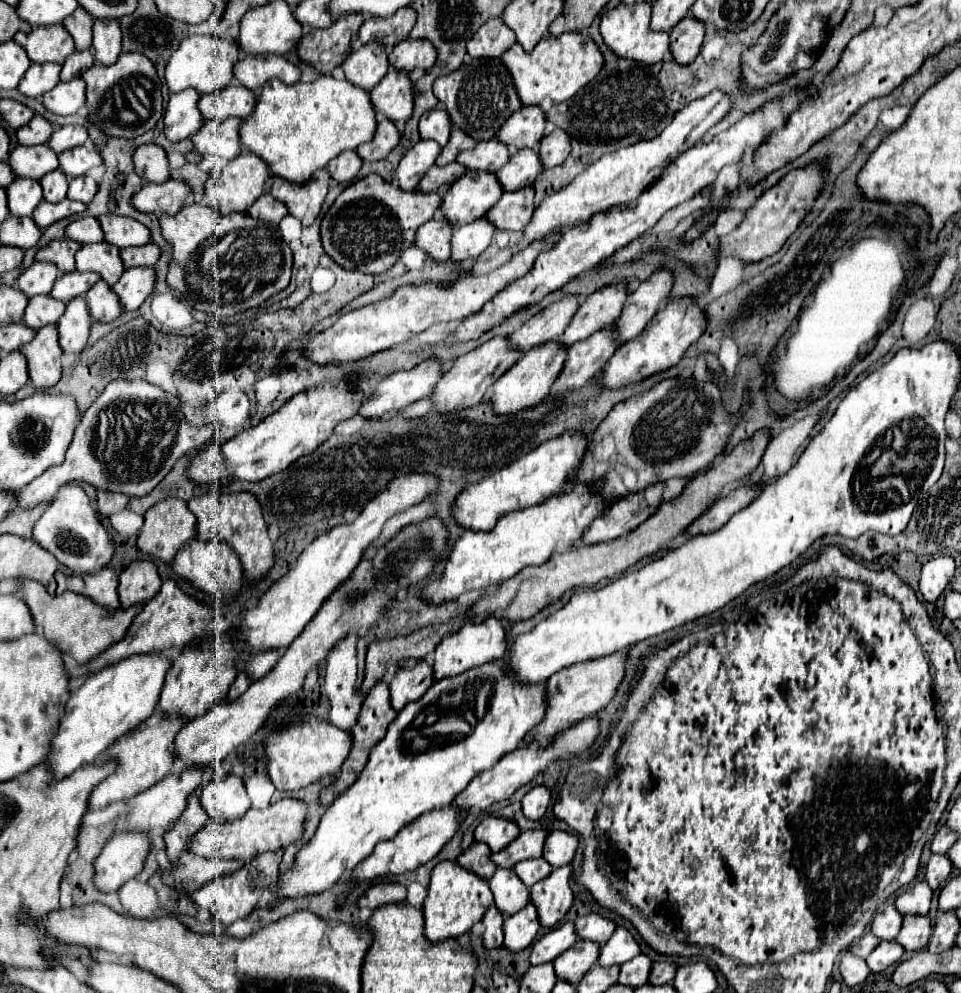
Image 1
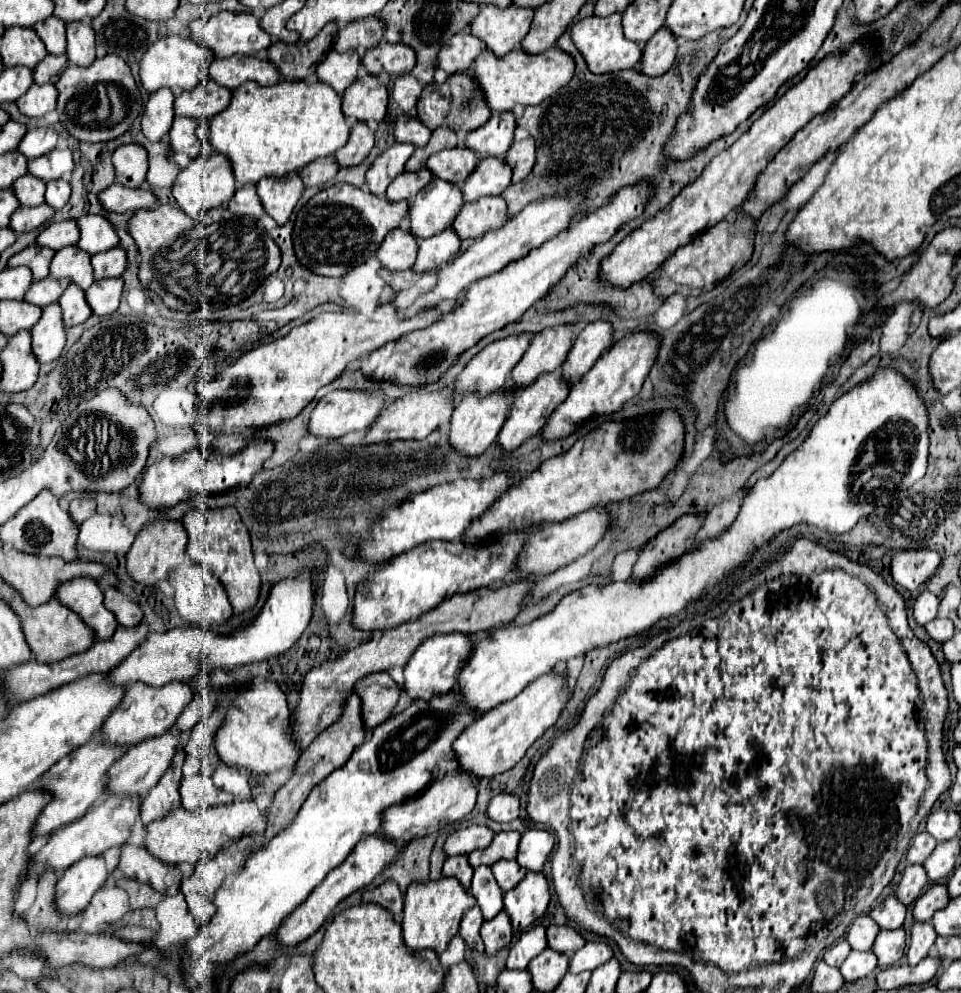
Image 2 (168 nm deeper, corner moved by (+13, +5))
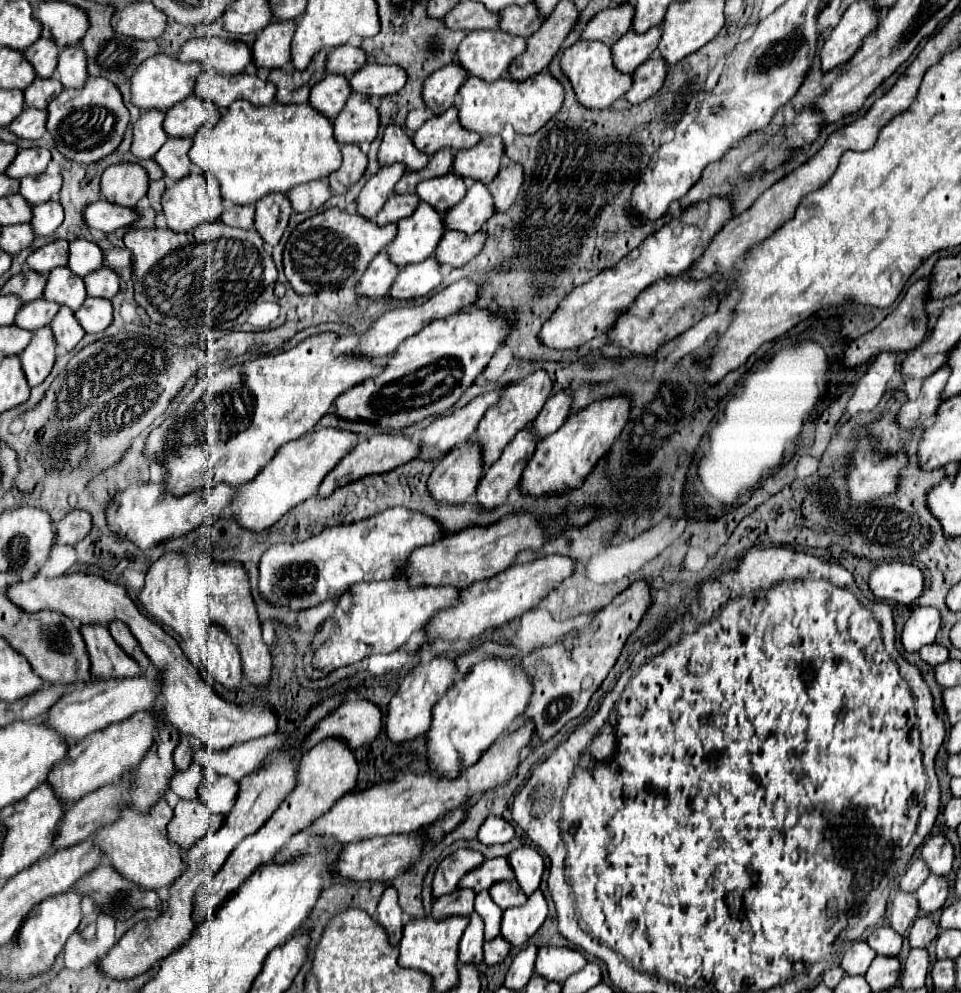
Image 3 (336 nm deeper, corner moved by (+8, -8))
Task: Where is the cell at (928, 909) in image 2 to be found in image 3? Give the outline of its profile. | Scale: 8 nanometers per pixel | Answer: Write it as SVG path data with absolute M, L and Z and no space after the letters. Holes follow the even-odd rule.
M918 916L910 930L910 946L912 948L926 948L938 936L938 924L932 916Z

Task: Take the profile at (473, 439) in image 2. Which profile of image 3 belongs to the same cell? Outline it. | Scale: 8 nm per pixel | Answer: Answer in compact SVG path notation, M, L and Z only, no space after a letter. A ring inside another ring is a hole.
M466 440L460 448L450 450L450 454L438 460L428 478L428 488L436 500L460 504L474 496L482 474L482 446Z

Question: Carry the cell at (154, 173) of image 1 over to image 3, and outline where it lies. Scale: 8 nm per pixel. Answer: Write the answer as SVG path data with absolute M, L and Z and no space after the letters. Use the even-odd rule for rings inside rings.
M136 162L108 166L102 174L102 196L108 202L134 208L148 192L148 172Z

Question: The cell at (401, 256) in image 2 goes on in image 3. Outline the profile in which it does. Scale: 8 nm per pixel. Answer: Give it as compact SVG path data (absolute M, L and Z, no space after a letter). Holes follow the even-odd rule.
M380 252L368 266L366 274L360 278L360 282L356 284L356 290L362 296L370 296L370 298L380 298L384 294L390 292L392 282L396 280L400 268L390 260L390 256L386 252Z

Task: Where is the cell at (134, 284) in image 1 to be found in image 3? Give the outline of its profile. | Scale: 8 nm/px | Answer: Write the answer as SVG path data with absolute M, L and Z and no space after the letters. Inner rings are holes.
M86 298L76 318L86 332L104 332L114 320L114 306L108 298Z

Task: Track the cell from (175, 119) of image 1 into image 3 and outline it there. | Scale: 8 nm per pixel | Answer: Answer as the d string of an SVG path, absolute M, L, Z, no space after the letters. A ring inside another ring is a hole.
M150 110L140 116L134 124L134 140L132 154L138 158L154 158L156 152L166 144L168 134L164 130L164 112Z

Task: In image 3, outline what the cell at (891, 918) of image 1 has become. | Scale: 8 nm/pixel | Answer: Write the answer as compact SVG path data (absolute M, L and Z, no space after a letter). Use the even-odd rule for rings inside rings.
M866 940L862 942L854 942L842 956L842 970L850 976L858 976L858 974L866 974L870 962L874 960L874 950L870 948L870 944Z

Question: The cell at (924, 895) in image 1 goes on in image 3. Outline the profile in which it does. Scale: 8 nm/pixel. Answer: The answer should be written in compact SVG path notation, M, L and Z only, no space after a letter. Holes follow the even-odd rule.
M882 926L882 928L876 928L868 934L868 944L876 950L876 954L882 954L882 956L896 956L902 948L902 942L904 942L904 936L894 932L890 926Z

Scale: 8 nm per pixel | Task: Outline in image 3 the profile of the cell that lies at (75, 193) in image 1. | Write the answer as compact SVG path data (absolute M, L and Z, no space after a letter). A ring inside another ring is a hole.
M48 200L44 204L34 206L34 218L32 218L32 226L36 236L50 236L54 234L54 230L64 222L64 210L60 206L60 202Z

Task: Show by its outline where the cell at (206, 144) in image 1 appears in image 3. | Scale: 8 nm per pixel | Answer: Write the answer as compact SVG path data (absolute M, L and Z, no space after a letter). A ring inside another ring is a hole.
M168 138L168 142L158 150L154 158L162 166L166 176L180 180L190 174L190 168L192 168L192 162L188 156L190 146L192 146L192 138Z

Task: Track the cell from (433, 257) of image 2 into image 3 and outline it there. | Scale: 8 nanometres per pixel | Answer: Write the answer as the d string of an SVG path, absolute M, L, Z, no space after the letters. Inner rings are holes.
M432 256L412 266L406 266L406 270L402 268L390 288L390 296L396 300L410 300L410 298L426 296L430 290L438 288L440 282L442 282L440 264Z

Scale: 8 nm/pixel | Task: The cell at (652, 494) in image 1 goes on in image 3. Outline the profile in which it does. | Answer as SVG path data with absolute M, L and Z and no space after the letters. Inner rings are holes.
M548 554L540 556L536 560L530 560L526 564L516 564L506 568L504 572L486 578L482 582L476 582L462 590L460 604L456 608L442 610L434 616L428 624L428 642L436 640L454 640L454 638L472 638L480 632L484 632L490 626L504 626L510 620L522 616L526 610L540 604L540 600L552 592L562 580L570 578L574 574L576 560L564 554Z

